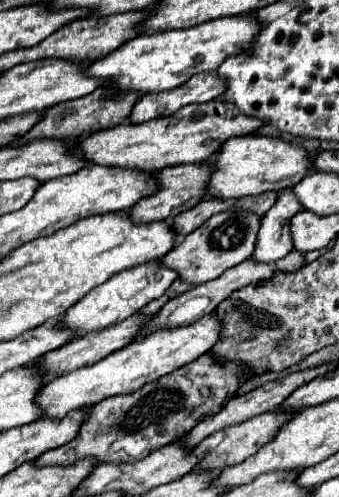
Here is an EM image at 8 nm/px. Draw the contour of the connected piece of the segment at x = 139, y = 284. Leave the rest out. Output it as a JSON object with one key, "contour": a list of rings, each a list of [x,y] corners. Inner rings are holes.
{"contour":[[[150,260],[148,264],[138,264],[138,268],[128,268],[128,272],[118,272],[116,276],[112,276],[112,280],[108,280],[108,284],[102,284],[102,286],[94,288],[92,292],[88,292],[88,296],[84,296],[78,304],[74,304],[64,314],[62,322],[66,322],[66,326],[70,326],[76,332],[76,336],[84,336],[88,332],[102,330],[110,324],[122,322],[124,318],[132,316],[142,306],[146,306],[150,300],[160,298],[176,278],[178,278],[176,272],[172,272],[170,268],[164,268],[164,264],[160,260]]]}

